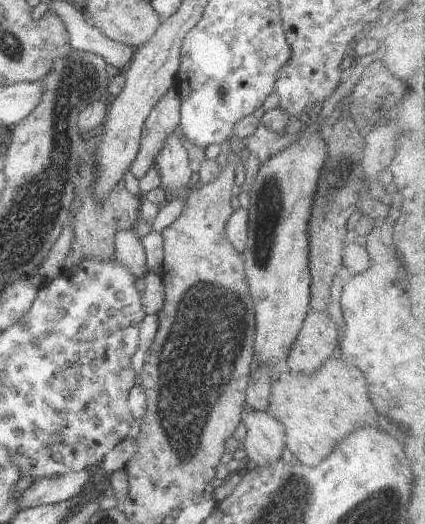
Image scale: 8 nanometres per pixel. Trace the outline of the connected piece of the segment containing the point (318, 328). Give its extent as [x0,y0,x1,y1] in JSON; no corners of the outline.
[285,311,338,376]

